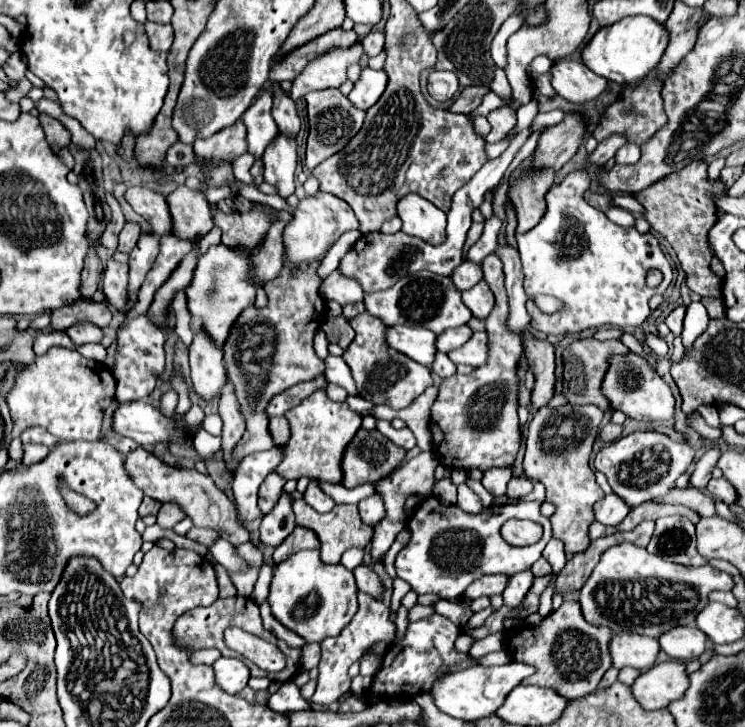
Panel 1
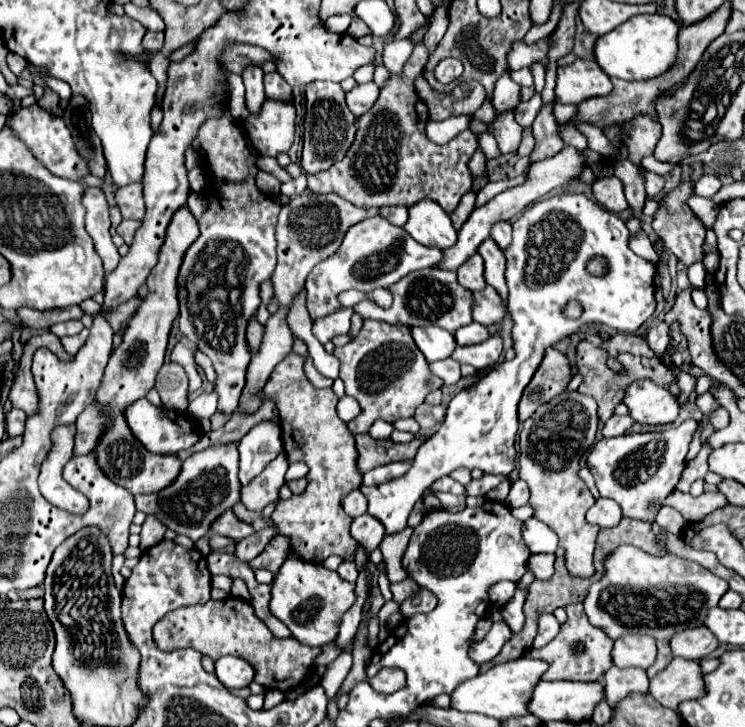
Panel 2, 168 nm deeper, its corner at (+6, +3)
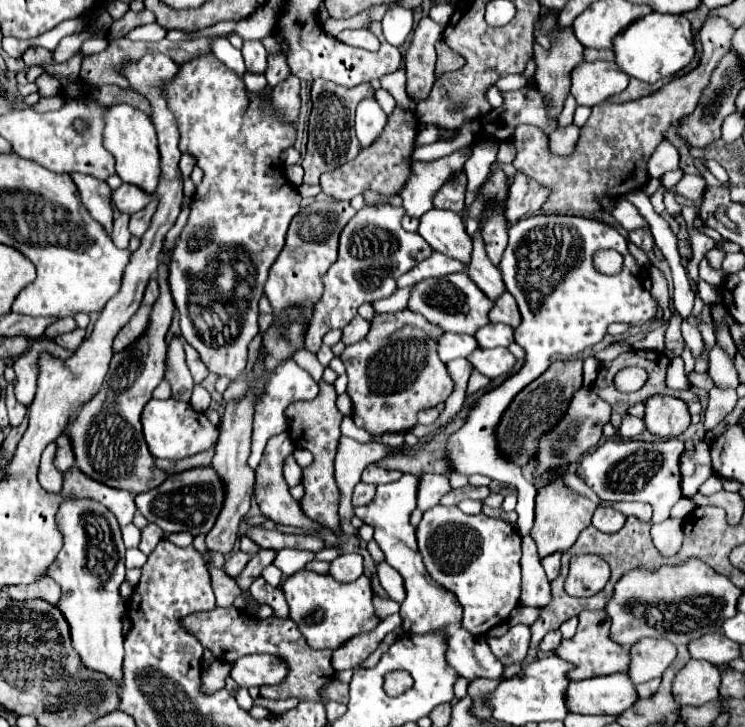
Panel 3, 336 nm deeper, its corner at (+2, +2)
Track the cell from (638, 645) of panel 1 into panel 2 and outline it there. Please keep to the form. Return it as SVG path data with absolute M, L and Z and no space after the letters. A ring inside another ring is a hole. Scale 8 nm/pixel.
M625 634L619 640L615 640L611 658L613 664L619 668L629 668L629 666L639 666L639 668L649 668L655 662L657 648L655 648L655 638L645 636L645 634Z

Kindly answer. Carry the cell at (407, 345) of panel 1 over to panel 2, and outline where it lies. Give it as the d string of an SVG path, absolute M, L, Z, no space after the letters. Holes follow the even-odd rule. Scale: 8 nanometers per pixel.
M413 326L411 336L413 336L417 348L421 350L421 354L427 358L427 362L449 358L453 348L457 346L457 342L453 340L453 334L437 328L437 326L427 326L427 328Z

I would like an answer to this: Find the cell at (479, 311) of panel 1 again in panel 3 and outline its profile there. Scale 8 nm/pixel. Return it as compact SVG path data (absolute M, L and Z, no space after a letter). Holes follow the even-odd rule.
M505 291L505 293L495 301L495 307L491 309L489 319L491 319L493 323L507 323L507 325L511 325L511 327L519 327L519 323L521 323L521 313L519 313L517 303L515 303L515 299L513 299L511 293Z

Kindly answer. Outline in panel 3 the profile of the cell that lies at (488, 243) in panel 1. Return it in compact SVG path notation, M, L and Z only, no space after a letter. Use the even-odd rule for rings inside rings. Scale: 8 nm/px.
M431 253L425 261L417 263L415 269L411 269L409 273L405 273L403 277L399 277L397 285L399 287L411 287L423 279L431 279L431 277L443 277L449 273L457 273L461 271L461 263L453 261L441 253Z

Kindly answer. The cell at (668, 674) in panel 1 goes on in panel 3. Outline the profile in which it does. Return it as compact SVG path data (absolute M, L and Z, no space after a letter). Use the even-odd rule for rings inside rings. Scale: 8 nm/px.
M691 659L673 681L673 695L677 703L701 707L719 697L721 673L709 661Z

